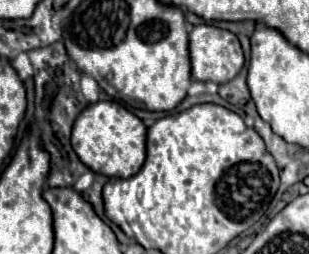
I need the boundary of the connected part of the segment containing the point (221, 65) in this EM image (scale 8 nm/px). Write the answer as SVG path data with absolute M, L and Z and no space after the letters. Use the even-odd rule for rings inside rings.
M197 25L189 35L189 55L191 55L191 77L195 81L213 81L217 85L231 81L243 67L245 57L237 37L225 29L213 25Z

